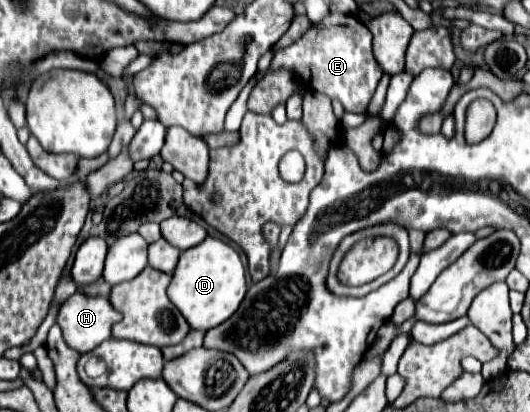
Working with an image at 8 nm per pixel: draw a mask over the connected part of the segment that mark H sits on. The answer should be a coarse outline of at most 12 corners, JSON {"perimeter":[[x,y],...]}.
{"perimeter":[[75,292],[57,324],[79,354],[111,338],[109,296]]}

